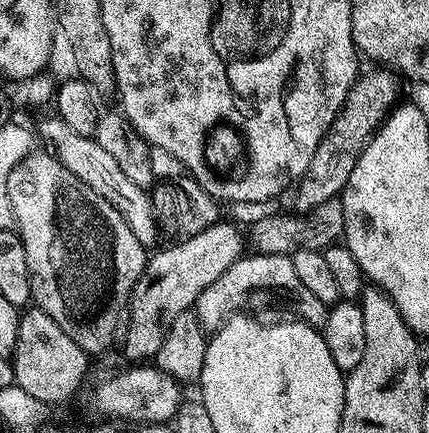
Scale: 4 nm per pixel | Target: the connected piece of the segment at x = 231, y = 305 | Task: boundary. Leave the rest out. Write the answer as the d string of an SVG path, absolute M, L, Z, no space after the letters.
M254 251L252 252L253 254L251 257L249 255L243 255L238 258L238 261L236 263L232 263L232 267L228 267L228 271L224 271L224 275L220 275L218 279L214 283L211 283L204 289L204 291L201 291L198 300L196 302L196 312L198 314L198 318L200 319L200 323L202 324L202 328L207 330L207 331L217 331L223 323L225 323L229 317L235 316L236 311L241 310L238 309L241 307L242 304L245 303L245 301L249 302L252 298L252 291L254 289L270 289L270 293L282 293L284 296L286 296L286 300L288 302L289 308L294 308L299 318L301 320L305 321L307 325L312 325L315 327L320 327L322 324L325 323L326 321L326 314L328 312L328 307L324 303L320 303L320 299L316 299L316 295L312 295L312 291L308 291L308 287L304 287L304 283L302 280L300 280L299 277L296 276L296 270L292 267L292 259L290 256L286 256L284 254L266 254L266 253L261 253L259 251Z

